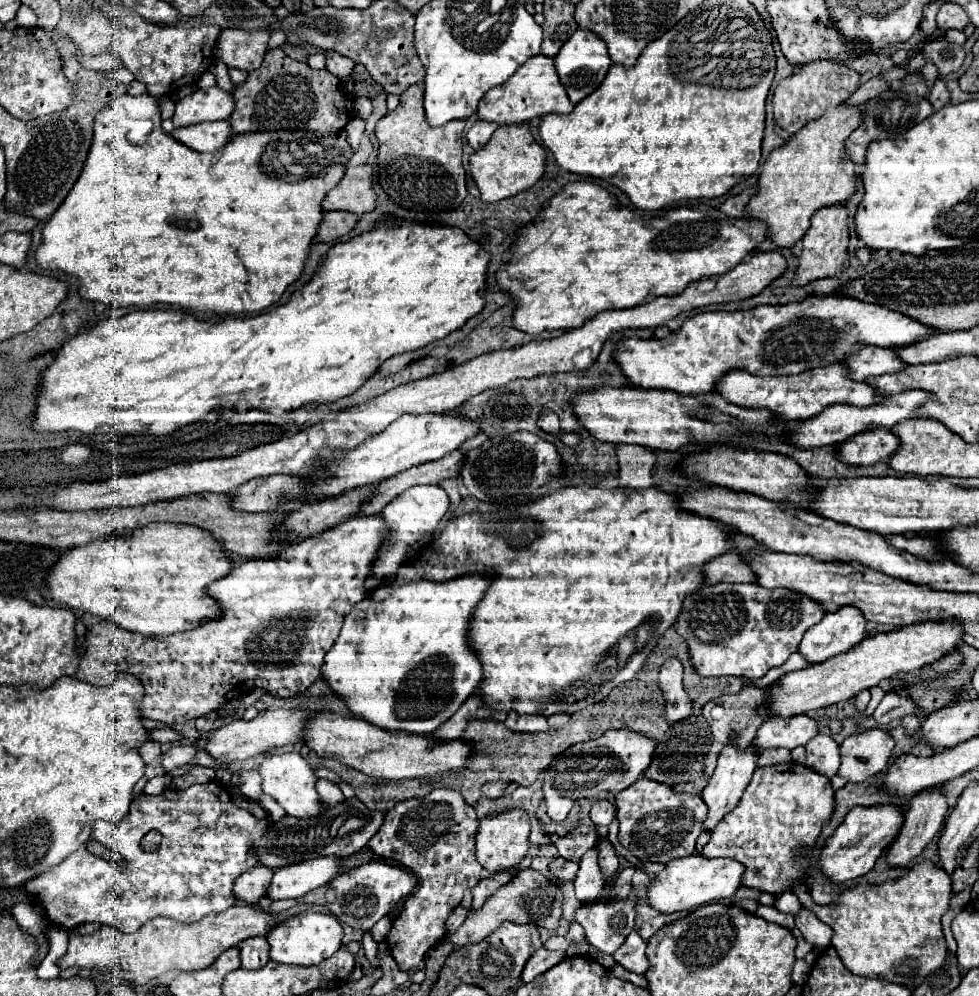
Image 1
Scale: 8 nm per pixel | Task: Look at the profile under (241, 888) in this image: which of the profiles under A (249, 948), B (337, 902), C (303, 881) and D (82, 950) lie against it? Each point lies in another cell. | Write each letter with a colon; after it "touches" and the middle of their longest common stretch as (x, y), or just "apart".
A: apart
B: apart
C: touches (271, 881)
D: touches (246, 902)

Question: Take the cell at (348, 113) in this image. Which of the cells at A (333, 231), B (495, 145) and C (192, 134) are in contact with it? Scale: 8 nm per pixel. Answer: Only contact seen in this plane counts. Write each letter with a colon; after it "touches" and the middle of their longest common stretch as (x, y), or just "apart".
A: apart
B: apart
C: touches (230, 126)

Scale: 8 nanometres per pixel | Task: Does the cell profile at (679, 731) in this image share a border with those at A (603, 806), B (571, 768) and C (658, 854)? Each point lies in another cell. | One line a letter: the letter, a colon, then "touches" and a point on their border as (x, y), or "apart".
A: apart
B: touches (650, 759)
C: touches (657, 781)

